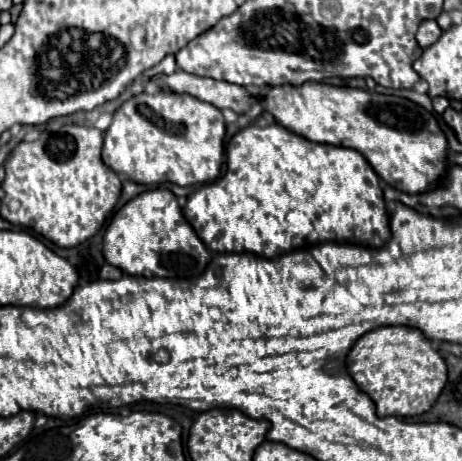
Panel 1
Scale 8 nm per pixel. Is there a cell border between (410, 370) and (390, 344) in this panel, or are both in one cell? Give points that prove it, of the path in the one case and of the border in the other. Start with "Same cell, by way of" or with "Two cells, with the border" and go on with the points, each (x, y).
Same cell, by way of (405, 354)

